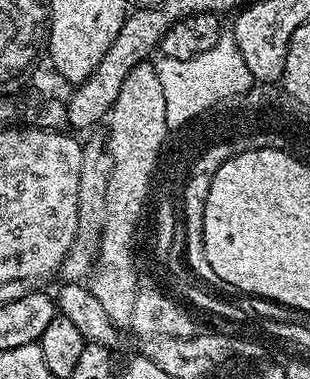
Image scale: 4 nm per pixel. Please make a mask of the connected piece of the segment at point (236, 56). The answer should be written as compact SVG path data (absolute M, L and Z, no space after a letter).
M221 36L210 52L202 52L202 56L194 56L194 60L161 57L159 61L155 63L155 68L162 82L163 95L166 96L168 122L193 114L196 110L204 110L209 100L224 98L225 92L251 91L254 86L250 68L246 68L246 60L242 60L242 52L238 52L238 44L230 36Z

